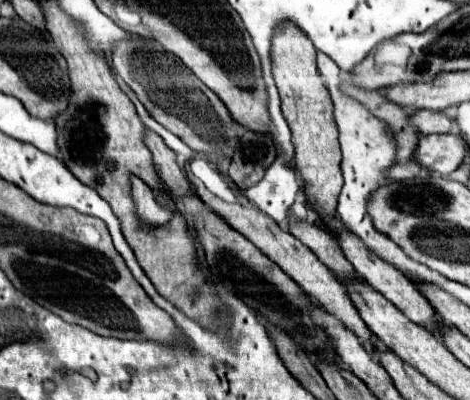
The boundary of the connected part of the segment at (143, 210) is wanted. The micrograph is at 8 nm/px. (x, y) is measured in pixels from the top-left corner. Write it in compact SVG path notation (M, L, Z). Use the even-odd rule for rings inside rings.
M131 177L131 195L137 207L137 215L141 217L145 227L153 227L153 225L163 225L171 219L173 209L165 209L157 203L151 187L147 187L141 179Z

